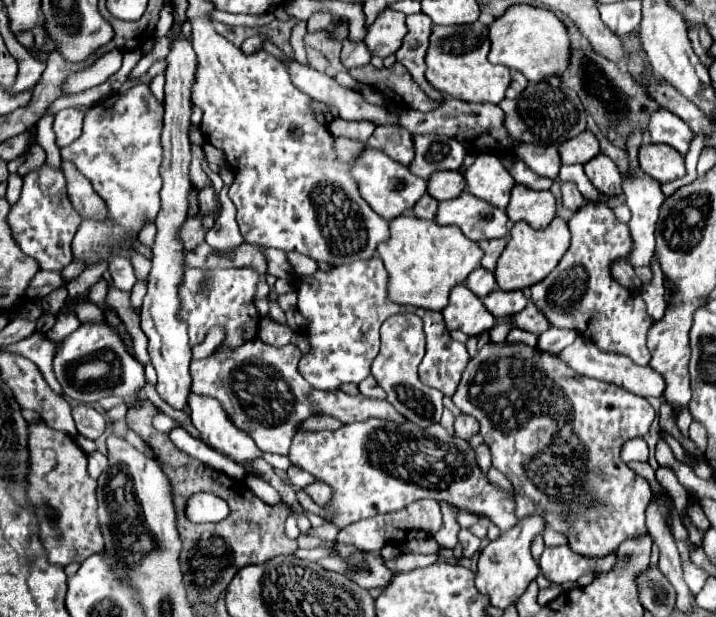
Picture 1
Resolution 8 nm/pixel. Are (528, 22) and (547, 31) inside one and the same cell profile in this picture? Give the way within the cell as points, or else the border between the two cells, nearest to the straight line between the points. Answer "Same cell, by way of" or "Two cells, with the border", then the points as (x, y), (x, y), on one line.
Same cell, by way of (536, 29)

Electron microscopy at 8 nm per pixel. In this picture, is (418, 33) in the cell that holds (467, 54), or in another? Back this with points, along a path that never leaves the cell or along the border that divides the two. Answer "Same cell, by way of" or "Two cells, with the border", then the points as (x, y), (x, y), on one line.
Two cells, with the border (433, 26), (429, 38), (429, 47), (425, 56), (425, 78), (434, 89), (437, 89), (446, 97)

